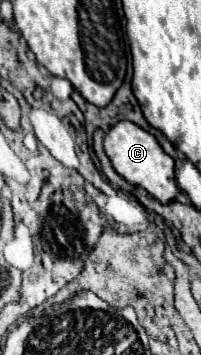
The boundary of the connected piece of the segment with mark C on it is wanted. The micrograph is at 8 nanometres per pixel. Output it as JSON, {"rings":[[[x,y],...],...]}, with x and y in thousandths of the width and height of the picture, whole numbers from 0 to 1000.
{"rings":[[[637,338],[577,344],[517,383],[517,423],[527,423],[527,439],[547,445],[567,479],[617,507],[637,507],[667,524],[706,524],[786,569],[836,575],[846,563],[866,563],[896,546],[876,507],[866,507],[866,451],[796,417],[796,406],[776,400],[776,389],[756,377],[687,361],[667,344],[637,344]]]}

